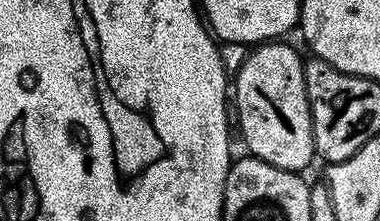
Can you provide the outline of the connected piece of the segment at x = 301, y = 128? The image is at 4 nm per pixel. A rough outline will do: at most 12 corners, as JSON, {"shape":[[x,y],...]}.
{"shape":[[249,51],[234,116],[251,155],[303,173],[316,156],[304,60]]}

